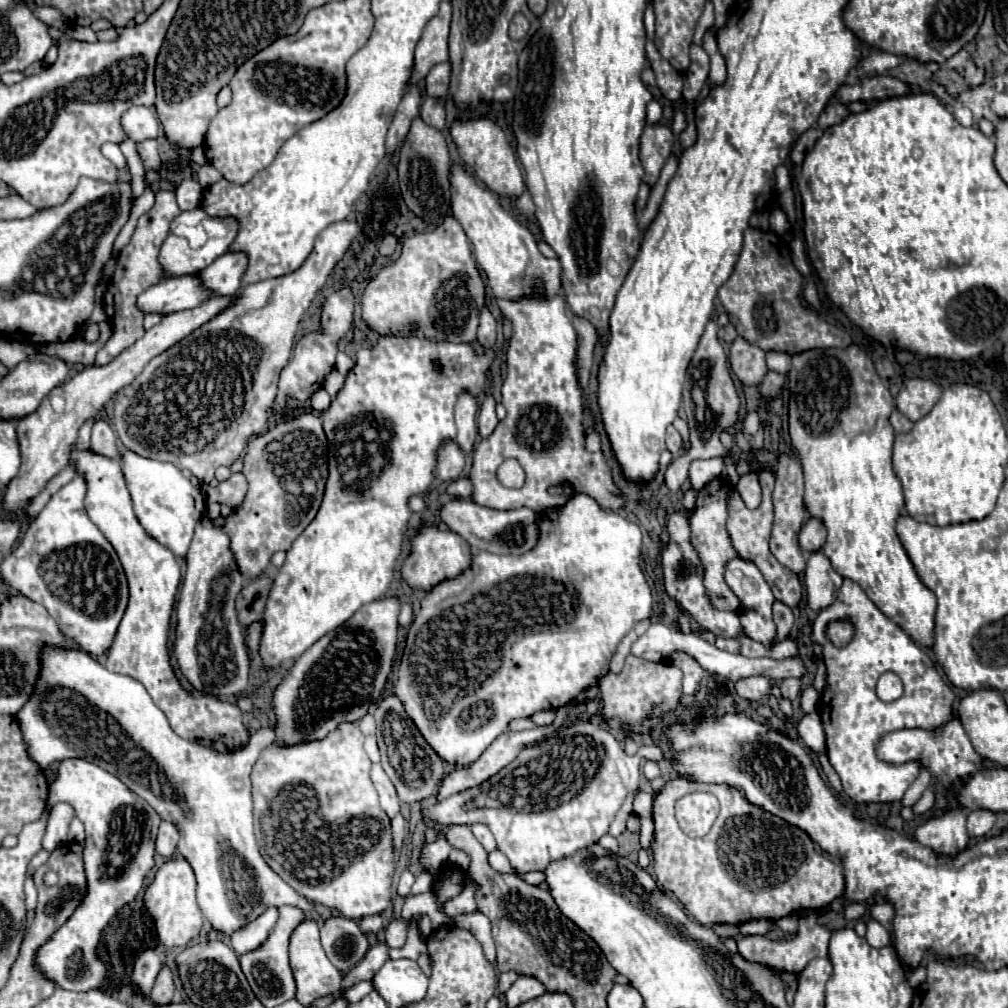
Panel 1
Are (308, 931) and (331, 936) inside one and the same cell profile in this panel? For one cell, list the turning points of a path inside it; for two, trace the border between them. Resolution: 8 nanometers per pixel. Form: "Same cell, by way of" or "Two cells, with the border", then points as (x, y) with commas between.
Two cells, with the border (320, 923), (319, 934), (322, 947), (332, 965), (343, 974)

